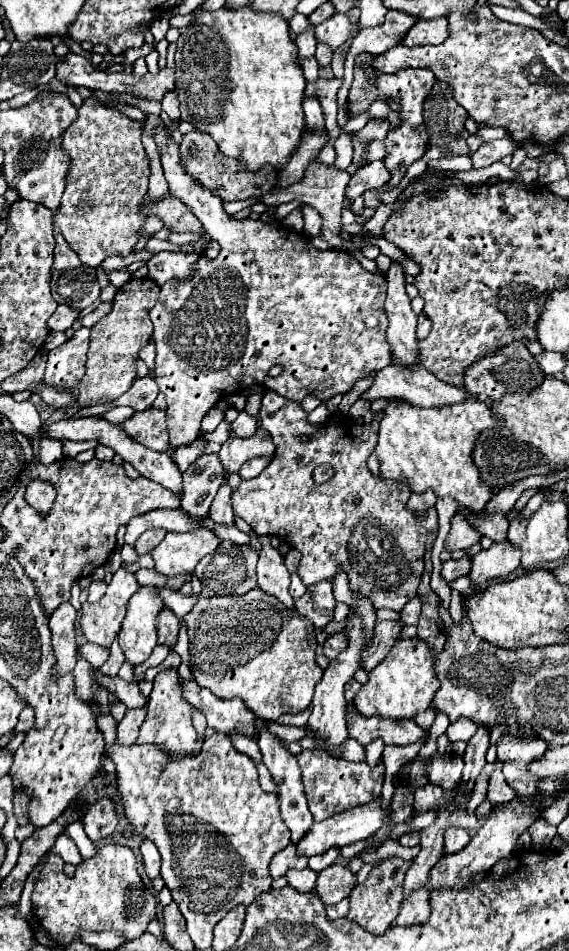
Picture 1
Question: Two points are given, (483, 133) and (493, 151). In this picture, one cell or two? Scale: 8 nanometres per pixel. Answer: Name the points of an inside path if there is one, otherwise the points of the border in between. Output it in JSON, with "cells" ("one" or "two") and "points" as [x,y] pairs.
{"cells":"two","points":[[481,144],[489,143],[489,141],[507,139],[507,137],[510,137]]}

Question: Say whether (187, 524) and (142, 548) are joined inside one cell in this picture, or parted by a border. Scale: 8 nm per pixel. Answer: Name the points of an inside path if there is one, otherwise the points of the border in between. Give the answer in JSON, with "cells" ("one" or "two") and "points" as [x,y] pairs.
{"cells":"two","points":[[134,545],[137,542],[137,539],[139,539],[139,537],[149,529],[161,528],[162,530],[165,530],[167,532]]}

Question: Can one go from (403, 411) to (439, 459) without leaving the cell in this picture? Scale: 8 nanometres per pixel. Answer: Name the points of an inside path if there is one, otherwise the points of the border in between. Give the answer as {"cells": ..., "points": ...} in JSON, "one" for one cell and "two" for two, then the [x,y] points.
{"cells":"one","points":[[427,433]]}

